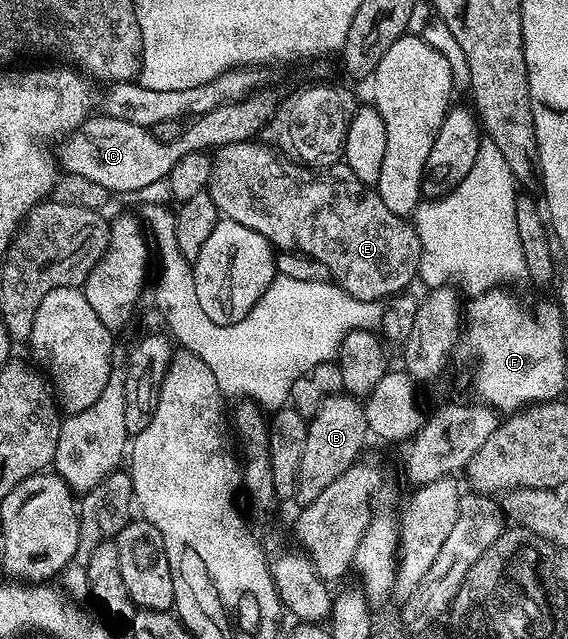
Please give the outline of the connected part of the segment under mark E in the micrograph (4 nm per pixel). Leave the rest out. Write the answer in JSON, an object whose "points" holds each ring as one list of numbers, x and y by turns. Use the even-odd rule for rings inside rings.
{"points":[[262,141,234,143,233,145,220,147,214,152,213,162,211,164,209,191,222,218,232,219,241,225,245,225,249,229,253,229,257,233,261,233,261,237,268,239,268,241,271,242,271,246,280,252,299,252,321,262,321,264,325,265,326,269,328,269,330,282,358,300,382,302,396,294,402,294,405,290,409,289,408,286,412,281,418,278,422,246,418,234,415,231,414,224,409,222,404,216,390,212,385,206,385,201,382,201,379,192,372,186,363,183,361,179,357,177,357,173,353,173,353,169,347,167,346,162,340,161,326,169,315,170,303,166,302,163,295,162,294,159,284,157,280,152,276,151,274,147,269,147]]}

